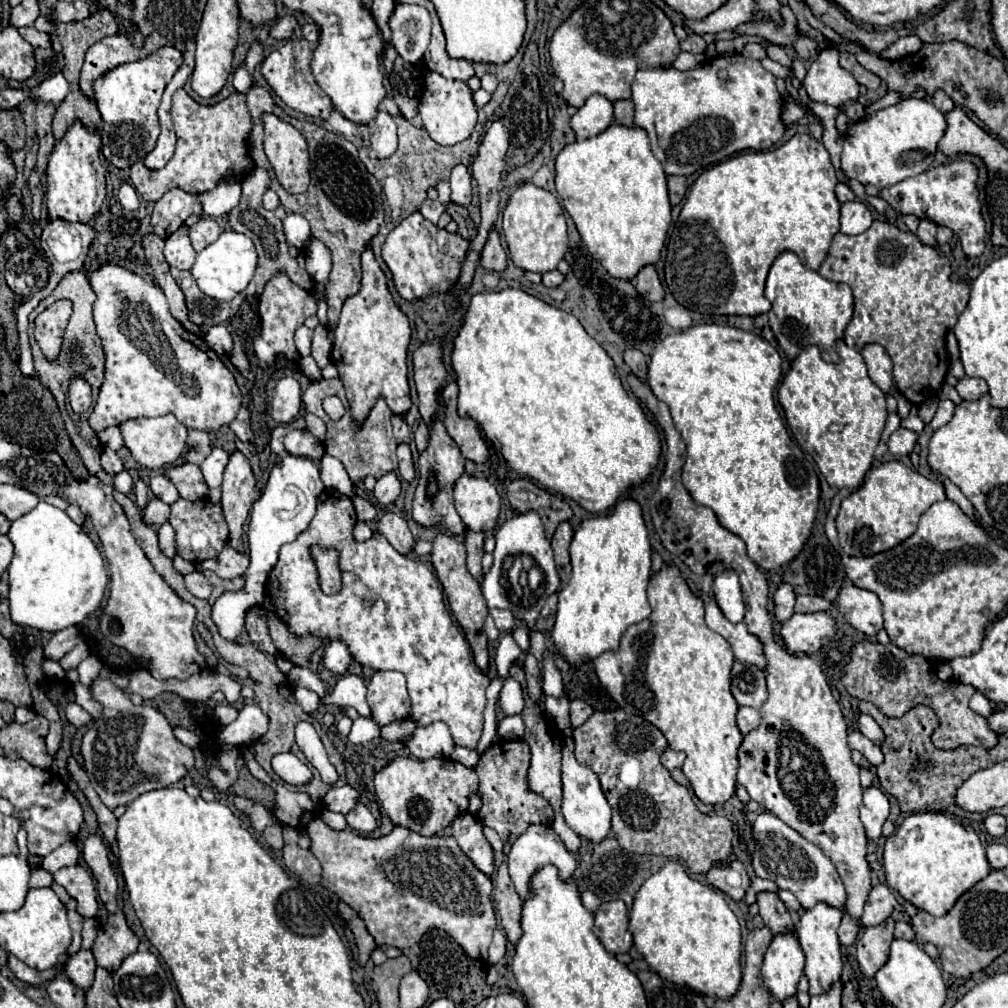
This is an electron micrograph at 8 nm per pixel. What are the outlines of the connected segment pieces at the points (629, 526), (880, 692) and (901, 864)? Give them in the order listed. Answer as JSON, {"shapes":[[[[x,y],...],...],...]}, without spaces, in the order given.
{"shapes":[[[[624,498],[614,504],[612,514],[594,516],[580,522],[580,526],[574,530],[570,546],[572,576],[570,582],[558,592],[556,624],[552,630],[556,650],[566,662],[576,664],[578,660],[592,660],[606,650],[616,650],[620,644],[620,636],[626,632],[626,628],[650,616],[650,604],[646,598],[646,586],[650,578],[650,552],[652,550],[646,524],[640,504],[636,500]]],[[[858,642],[852,648],[852,660],[844,666],[842,684],[852,696],[872,702],[888,718],[904,716],[910,708],[918,704],[932,708],[940,718],[940,726],[932,734],[932,742],[938,748],[950,750],[962,744],[974,744],[984,748],[996,746],[998,736],[988,728],[986,718],[968,708],[968,700],[976,692],[976,688],[960,684],[956,680],[942,682],[936,676],[934,666],[930,666],[930,662],[924,656],[908,654],[894,644],[884,646],[878,642]]],[[[922,812],[904,818],[888,838],[882,860],[888,886],[932,916],[944,916],[968,888],[990,874],[986,850],[978,834],[940,812]]]]}

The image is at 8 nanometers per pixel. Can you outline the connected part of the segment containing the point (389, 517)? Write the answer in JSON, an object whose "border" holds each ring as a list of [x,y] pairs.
{"border":[[[386,512],[380,520],[378,520],[378,532],[386,536],[386,540],[400,552],[400,554],[408,554],[408,550],[412,550],[414,546],[414,538],[408,530],[406,520],[402,518],[402,514],[396,512]]]}

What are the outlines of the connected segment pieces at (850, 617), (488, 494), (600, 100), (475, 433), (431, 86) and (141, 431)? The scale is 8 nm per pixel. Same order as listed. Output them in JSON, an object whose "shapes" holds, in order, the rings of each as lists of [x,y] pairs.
{"shapes":[[[[846,584],[838,596],[840,612],[860,632],[876,636],[882,630],[882,604],[870,590],[862,590],[854,584]]],[[[464,472],[454,484],[454,506],[466,528],[486,532],[496,526],[500,496],[486,478]]],[[[592,94],[584,106],[576,110],[570,118],[570,126],[576,132],[578,140],[586,140],[604,132],[614,120],[614,106],[606,96]]],[[[450,380],[442,388],[442,400],[446,406],[446,416],[444,416],[444,426],[446,432],[452,436],[452,440],[458,444],[460,452],[464,458],[482,464],[488,460],[488,446],[484,438],[480,436],[480,430],[474,420],[470,418],[460,418],[456,412],[456,398],[458,398],[458,386],[454,380]]],[[[430,72],[426,76],[426,88],[424,88],[424,94],[422,94],[422,100],[418,106],[418,114],[422,118],[424,128],[428,130],[430,138],[444,146],[452,146],[456,142],[466,140],[478,122],[478,110],[474,106],[468,84],[460,82],[460,80],[446,80],[444,76],[440,76],[436,72]]],[[[172,414],[156,416],[156,418],[128,420],[120,426],[120,430],[124,436],[126,448],[132,452],[134,460],[150,470],[160,470],[160,468],[174,464],[186,446],[186,428]]]]}

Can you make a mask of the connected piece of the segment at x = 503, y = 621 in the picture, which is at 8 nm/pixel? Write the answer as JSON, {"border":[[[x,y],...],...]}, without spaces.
{"border":[[[492,608],[492,610],[490,610],[490,616],[494,618],[494,624],[496,624],[496,628],[498,628],[500,632],[510,632],[510,630],[512,630],[512,626],[514,626],[514,616],[512,616],[512,612]]]}

